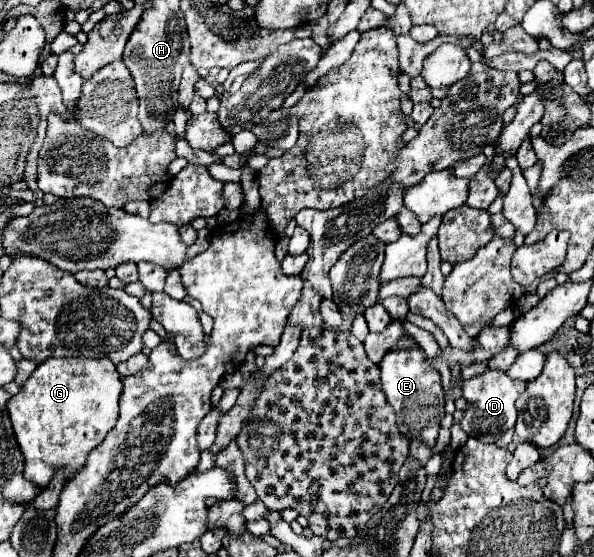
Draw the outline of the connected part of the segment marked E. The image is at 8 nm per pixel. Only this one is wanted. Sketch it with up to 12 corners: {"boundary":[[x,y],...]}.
{"boundary":[[413,340],[379,362],[399,432],[435,448],[445,398]]}

